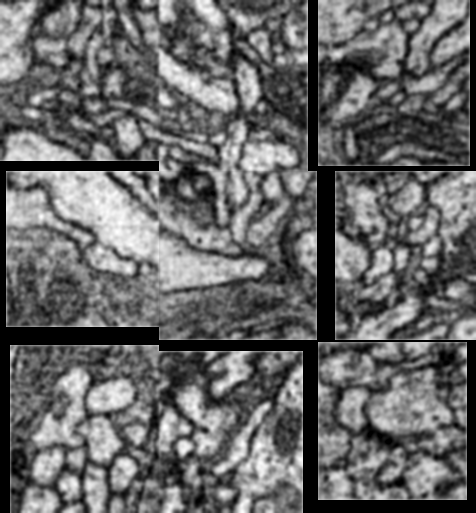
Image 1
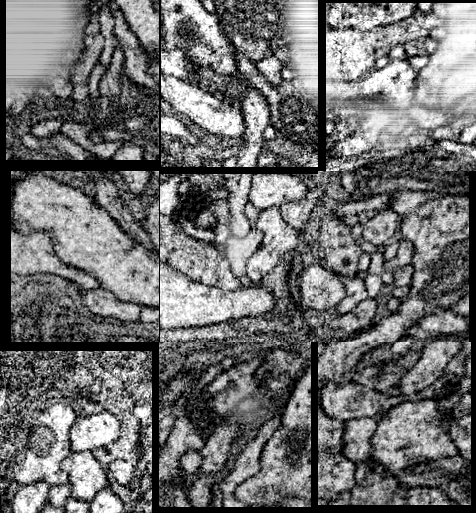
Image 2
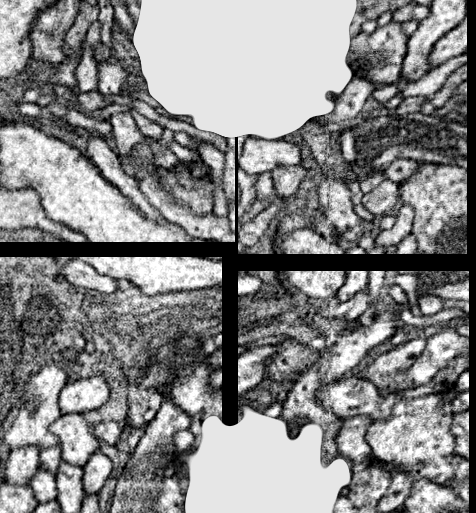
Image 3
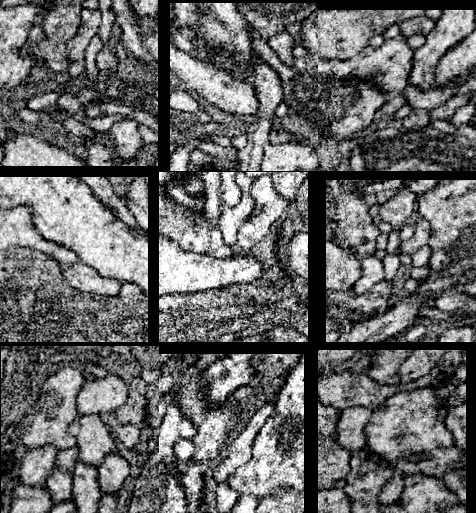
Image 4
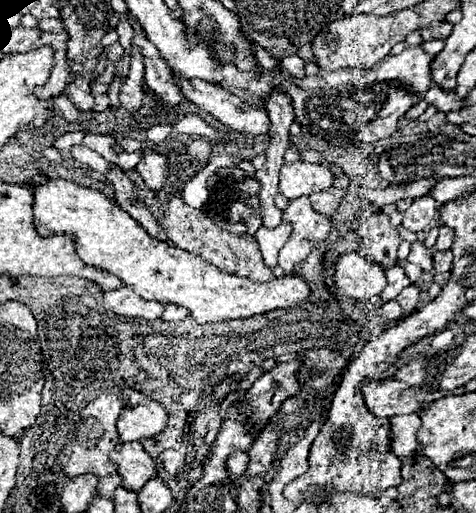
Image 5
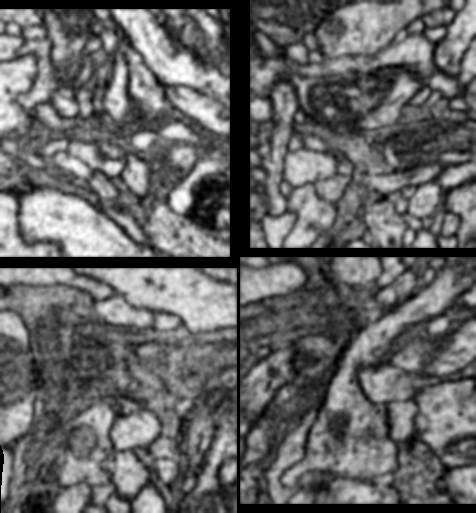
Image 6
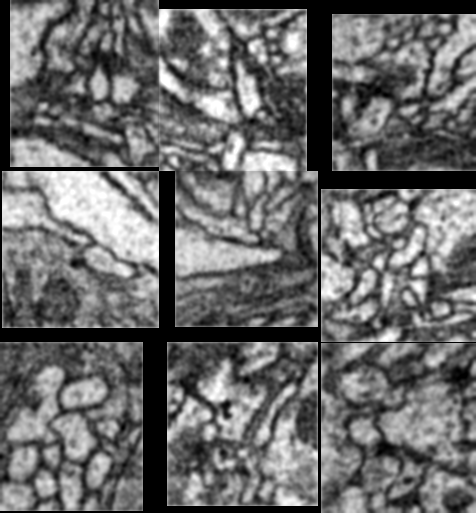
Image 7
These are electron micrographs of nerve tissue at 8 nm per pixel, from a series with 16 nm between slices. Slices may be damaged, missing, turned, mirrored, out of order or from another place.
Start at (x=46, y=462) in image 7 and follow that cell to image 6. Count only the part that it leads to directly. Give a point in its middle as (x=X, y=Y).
(x=99, y=496)

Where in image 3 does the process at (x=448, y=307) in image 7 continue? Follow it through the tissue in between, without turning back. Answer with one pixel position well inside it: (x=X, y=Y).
(x=430, y=306)

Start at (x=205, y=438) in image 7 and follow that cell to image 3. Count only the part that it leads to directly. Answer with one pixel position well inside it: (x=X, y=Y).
(x=184, y=439)

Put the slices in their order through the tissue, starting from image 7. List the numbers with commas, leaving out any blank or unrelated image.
7, 3, 1, 4, 2, 5, 6

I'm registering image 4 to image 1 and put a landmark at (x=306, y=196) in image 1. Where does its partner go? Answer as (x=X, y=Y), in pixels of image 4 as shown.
(x=297, y=199)

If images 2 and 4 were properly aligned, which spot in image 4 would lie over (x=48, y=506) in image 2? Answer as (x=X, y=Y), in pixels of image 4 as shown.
(x=55, y=469)

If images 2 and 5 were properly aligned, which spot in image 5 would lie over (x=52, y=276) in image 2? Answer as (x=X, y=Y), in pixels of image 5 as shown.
(x=75, y=278)

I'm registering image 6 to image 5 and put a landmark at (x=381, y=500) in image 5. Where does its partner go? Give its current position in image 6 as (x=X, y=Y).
(x=378, y=487)

